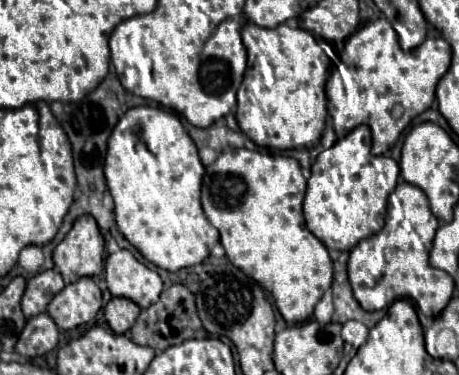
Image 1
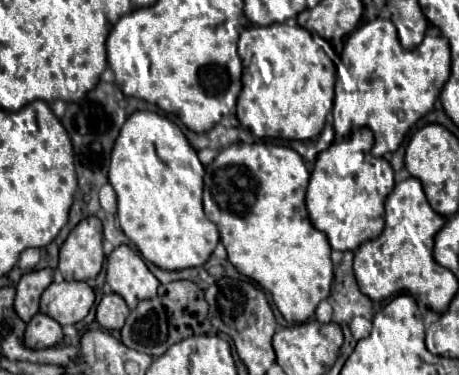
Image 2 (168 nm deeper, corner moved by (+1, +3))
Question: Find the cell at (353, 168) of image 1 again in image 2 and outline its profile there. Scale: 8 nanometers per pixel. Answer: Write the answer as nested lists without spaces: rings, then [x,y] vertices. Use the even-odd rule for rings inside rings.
[[[360,128],[341,142],[333,142],[327,150],[317,156],[307,188],[307,210],[313,226],[329,238],[333,250],[357,250],[365,240],[373,240],[385,226],[385,198],[395,186],[393,168],[385,158],[375,158],[369,150],[373,148],[374,135],[369,128]]]

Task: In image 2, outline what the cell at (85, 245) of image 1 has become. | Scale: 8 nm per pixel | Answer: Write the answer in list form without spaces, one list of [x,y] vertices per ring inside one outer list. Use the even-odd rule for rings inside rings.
[[[83,218],[59,250],[59,272],[65,280],[89,280],[103,268],[103,228],[99,218]]]

